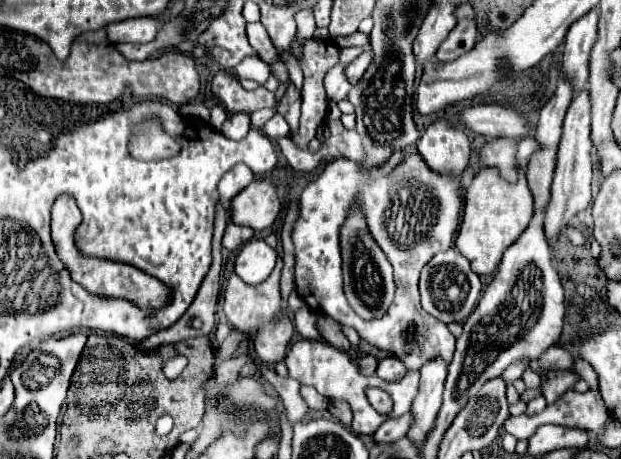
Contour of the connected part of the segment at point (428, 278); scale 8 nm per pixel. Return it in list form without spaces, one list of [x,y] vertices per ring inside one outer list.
[[[454,247],[434,255],[422,269],[420,275],[420,297],[422,307],[444,323],[464,323],[466,317],[474,311],[480,299],[482,283],[480,277],[470,269],[466,257],[462,257]]]

